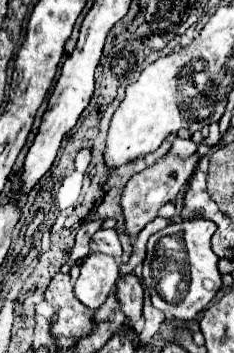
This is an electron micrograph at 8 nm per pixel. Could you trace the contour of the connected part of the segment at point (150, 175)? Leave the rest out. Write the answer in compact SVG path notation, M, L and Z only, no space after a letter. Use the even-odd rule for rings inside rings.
M196 151L194 155L186 157L186 159L180 159L176 155L170 155L166 153L164 157L160 157L152 167L136 173L126 189L124 189L124 195L122 195L122 211L124 211L124 219L126 219L126 231L130 235L130 239L134 239L148 221L152 221L158 213L158 209L162 205L166 205L168 201L172 201L188 183L188 177L192 175L198 159L202 157L202 151Z

